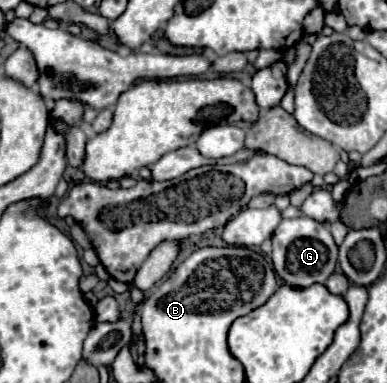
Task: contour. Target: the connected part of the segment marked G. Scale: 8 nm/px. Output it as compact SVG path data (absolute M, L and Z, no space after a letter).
M310 217L282 219L272 235L272 265L278 277L292 287L310 287L314 283L326 283L338 261L338 245L332 233L322 223Z

